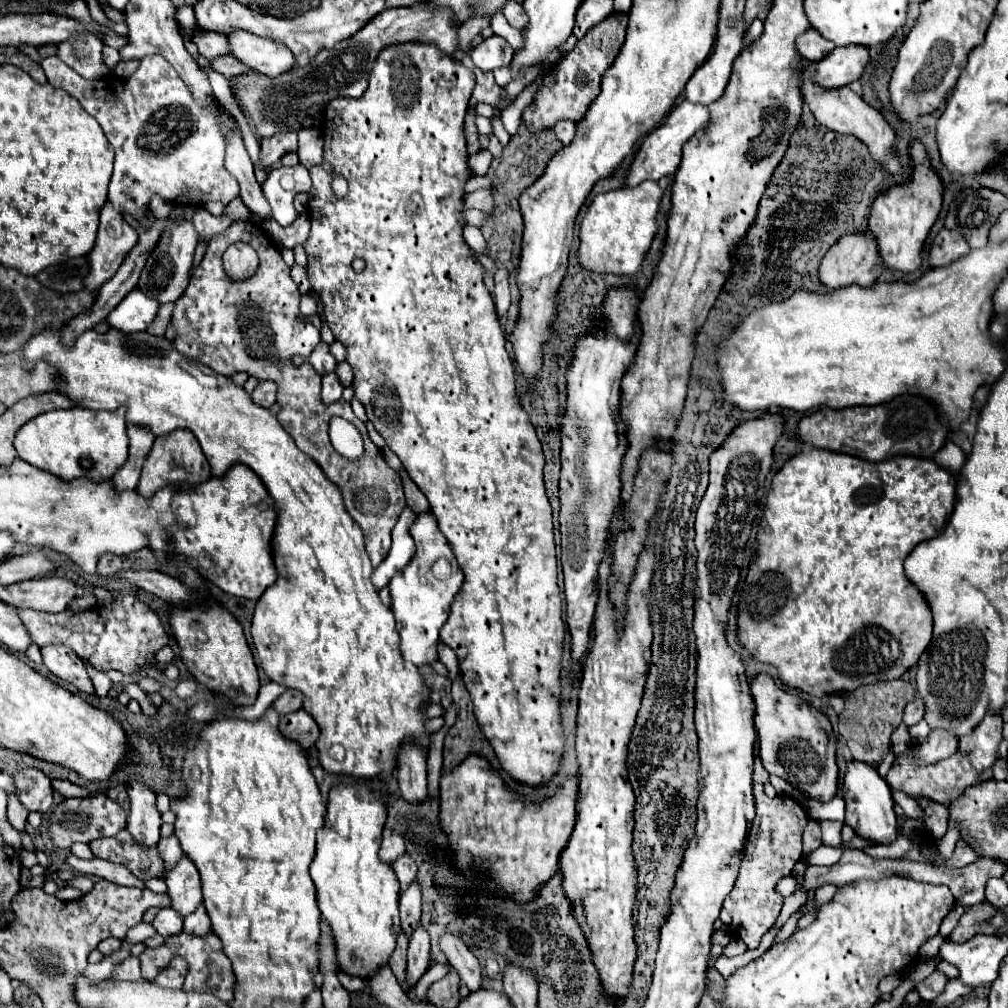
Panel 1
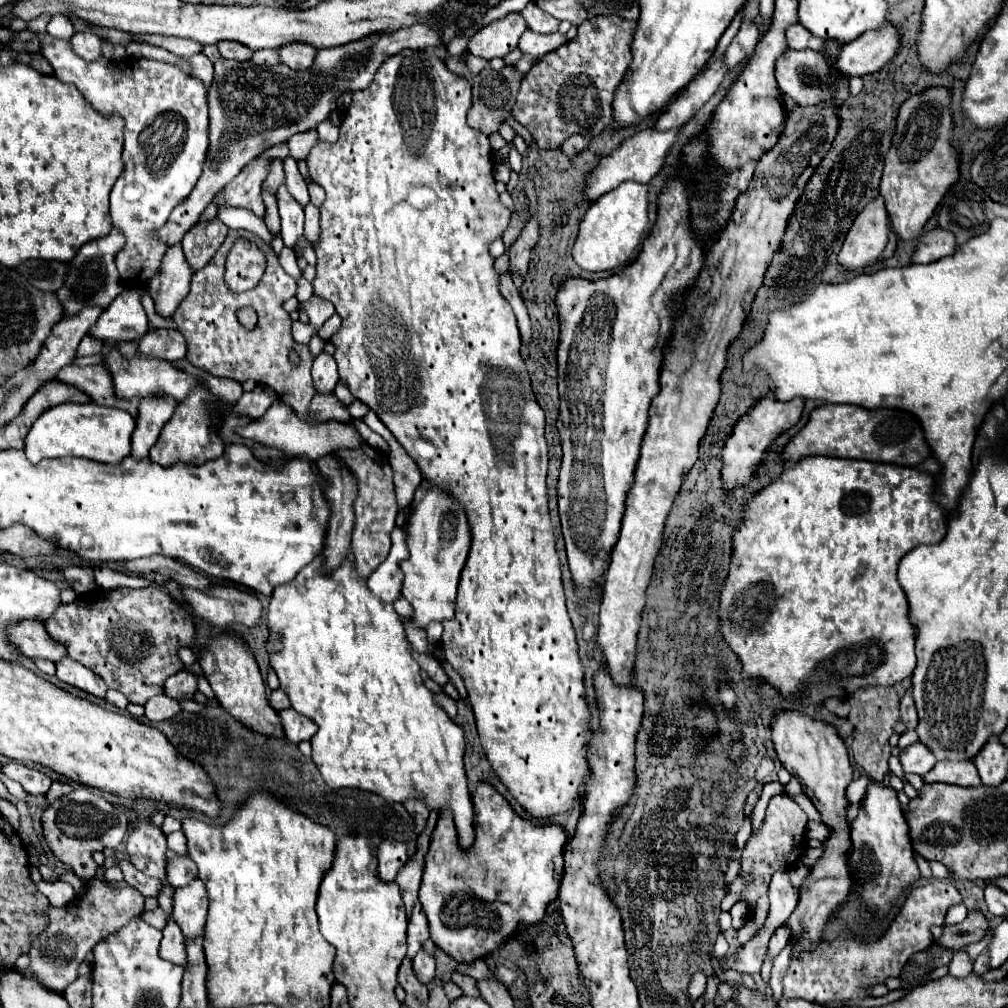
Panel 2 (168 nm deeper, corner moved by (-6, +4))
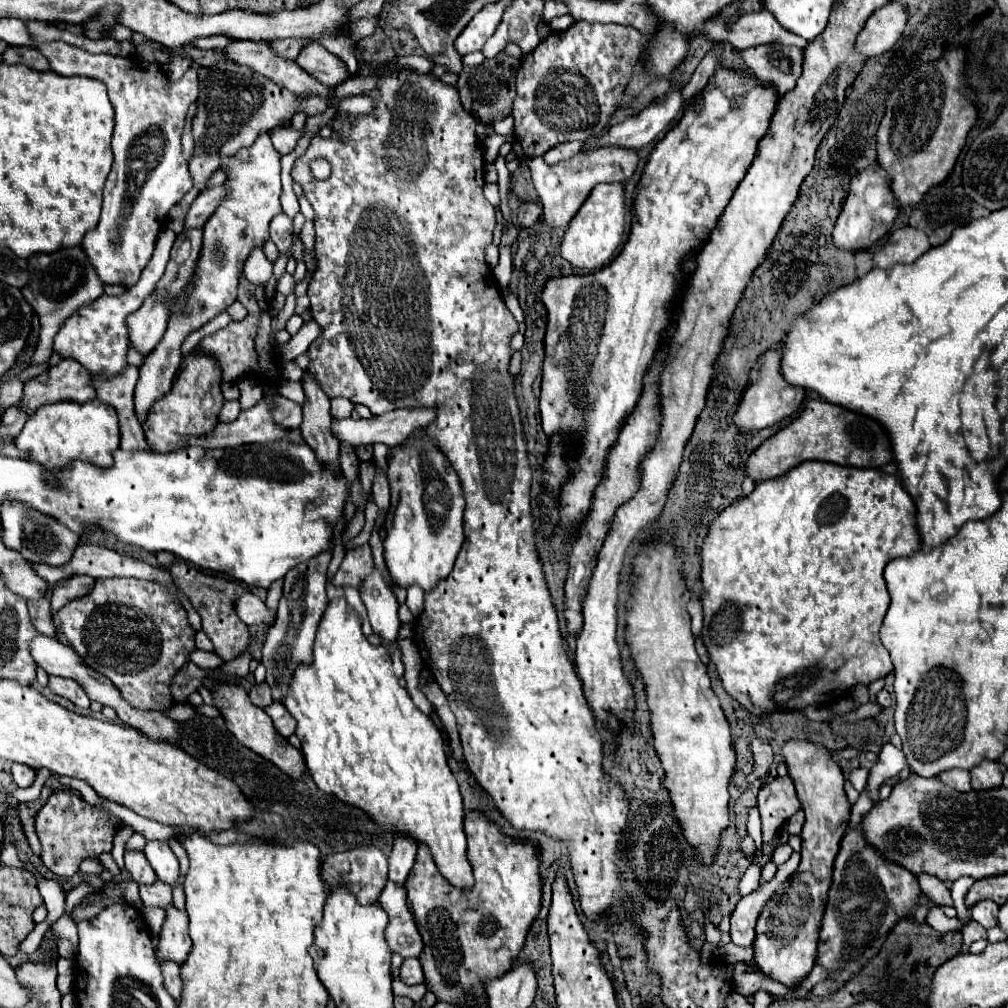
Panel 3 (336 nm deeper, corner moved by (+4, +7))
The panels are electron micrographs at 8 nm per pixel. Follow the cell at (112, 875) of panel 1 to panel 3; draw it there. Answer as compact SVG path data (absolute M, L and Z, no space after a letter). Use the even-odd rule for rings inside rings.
M156 882L152 886L140 886L140 898L144 906L158 906L168 908L172 904L172 886L164 882Z

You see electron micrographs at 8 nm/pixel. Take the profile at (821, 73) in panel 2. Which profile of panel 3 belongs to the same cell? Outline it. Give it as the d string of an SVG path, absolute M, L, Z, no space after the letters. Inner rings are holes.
M752 46L742 52L742 60L756 78L778 88L780 96L790 92L802 74L802 50L796 46Z

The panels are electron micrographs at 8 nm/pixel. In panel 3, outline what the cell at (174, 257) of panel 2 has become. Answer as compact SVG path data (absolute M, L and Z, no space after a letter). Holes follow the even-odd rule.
M148 296L144 304L126 318L130 344L142 356L148 356L160 342L162 334L166 332L168 318L170 318L170 312L166 310L164 298Z

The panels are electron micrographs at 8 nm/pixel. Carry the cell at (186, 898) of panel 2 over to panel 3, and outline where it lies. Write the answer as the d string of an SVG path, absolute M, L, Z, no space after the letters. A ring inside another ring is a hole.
M170 906L166 910L166 922L160 930L160 944L156 960L164 962L176 962L182 964L192 948L192 940L188 936L188 914L176 910Z

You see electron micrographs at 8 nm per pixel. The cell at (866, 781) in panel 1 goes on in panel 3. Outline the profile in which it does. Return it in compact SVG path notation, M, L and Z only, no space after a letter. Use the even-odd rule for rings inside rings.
M848 828L842 838L840 852L834 860L834 880L828 892L826 912L820 928L816 964L826 968L826 980L844 986L880 952L894 924L904 918L920 896L920 886L914 874L894 862L880 860L866 844L860 828Z

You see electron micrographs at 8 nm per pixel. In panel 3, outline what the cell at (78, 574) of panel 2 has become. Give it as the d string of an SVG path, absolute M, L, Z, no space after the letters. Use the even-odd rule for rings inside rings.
M72 576L72 578L64 581L62 585L59 585L58 588L54 588L54 594L52 594L52 614L56 614L70 600L88 594L94 588L94 582L96 580L90 578L90 576Z

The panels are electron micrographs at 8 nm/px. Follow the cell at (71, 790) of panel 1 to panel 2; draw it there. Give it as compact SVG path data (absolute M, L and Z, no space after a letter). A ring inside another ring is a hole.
M54 781L46 797L48 797L48 801L52 803L52 801L56 801L60 795L66 795L68 791L72 791L72 785L68 785L68 783L62 783L62 781Z

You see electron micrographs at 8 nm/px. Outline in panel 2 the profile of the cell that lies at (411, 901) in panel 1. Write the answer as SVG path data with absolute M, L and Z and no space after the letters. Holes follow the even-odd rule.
M418 901L412 909L410 923L408 923L408 957L410 959L416 955L416 951L422 947L426 939L430 939L430 927L428 927L428 919L424 915L422 903Z

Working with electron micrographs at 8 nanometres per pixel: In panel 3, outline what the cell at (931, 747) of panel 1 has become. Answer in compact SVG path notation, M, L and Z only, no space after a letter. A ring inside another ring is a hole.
M884 744L882 752L878 754L878 762L870 768L870 776L868 776L868 782L866 782L866 788L864 788L870 796L870 800L878 802L880 786L888 778L894 778L896 774L900 774L904 768L908 768L904 754L896 746Z

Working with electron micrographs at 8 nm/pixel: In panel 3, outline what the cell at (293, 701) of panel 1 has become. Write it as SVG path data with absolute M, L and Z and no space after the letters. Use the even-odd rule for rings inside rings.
M262 682L262 684L254 684L254 686L252 686L252 690L250 690L248 694L250 694L252 704L254 704L254 706L258 706L258 708L266 708L266 706L270 706L270 704L272 704L270 686L268 686L266 682Z

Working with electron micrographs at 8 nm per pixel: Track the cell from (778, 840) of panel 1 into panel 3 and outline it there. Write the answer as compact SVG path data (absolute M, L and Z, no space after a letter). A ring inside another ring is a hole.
M776 776L772 782L762 784L758 792L758 810L762 818L762 840L770 842L776 830L800 810L792 778Z

